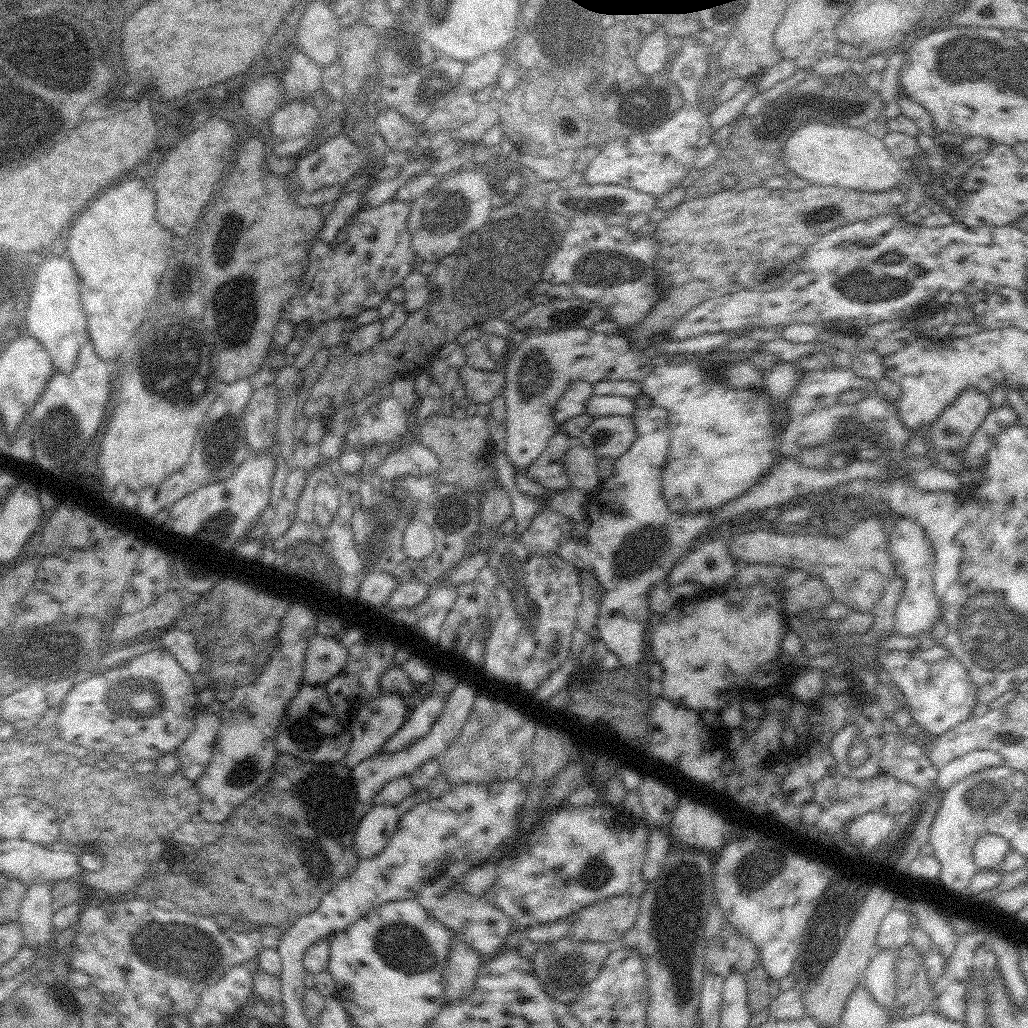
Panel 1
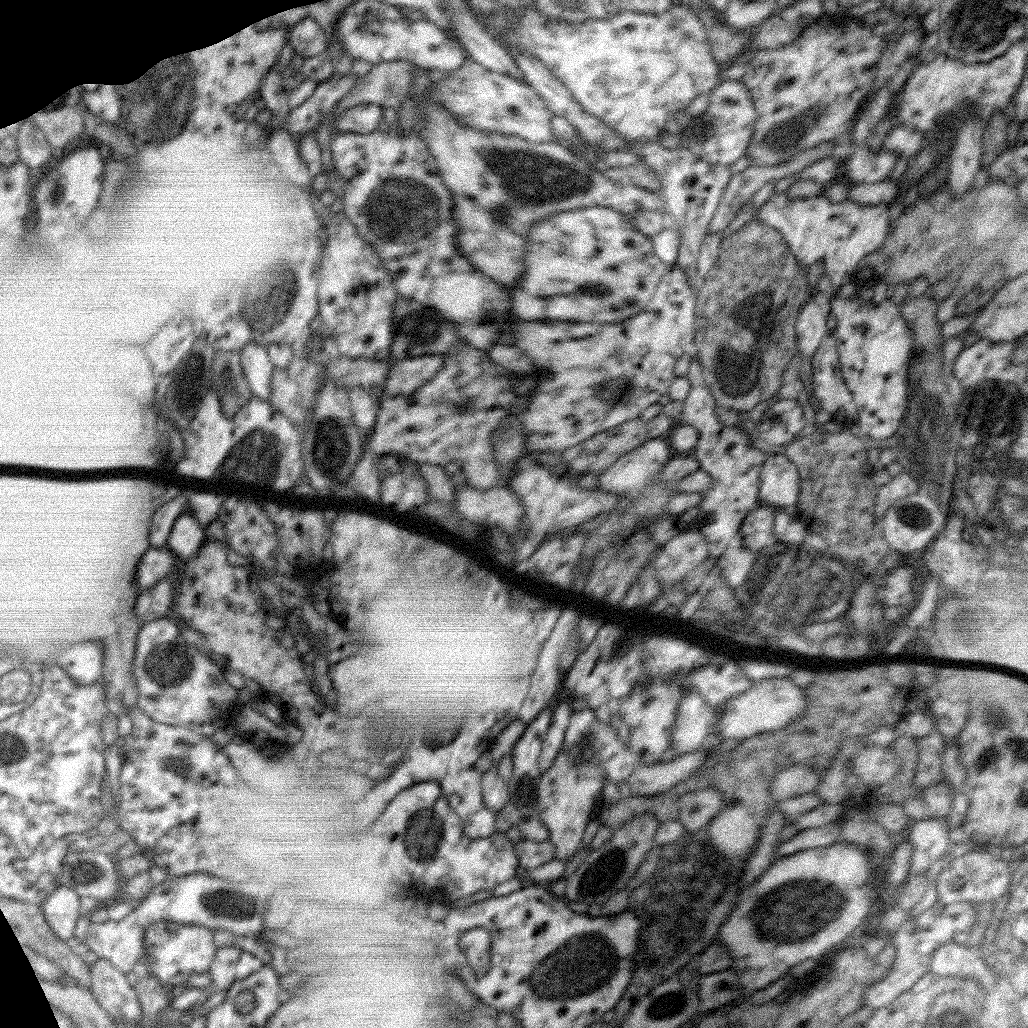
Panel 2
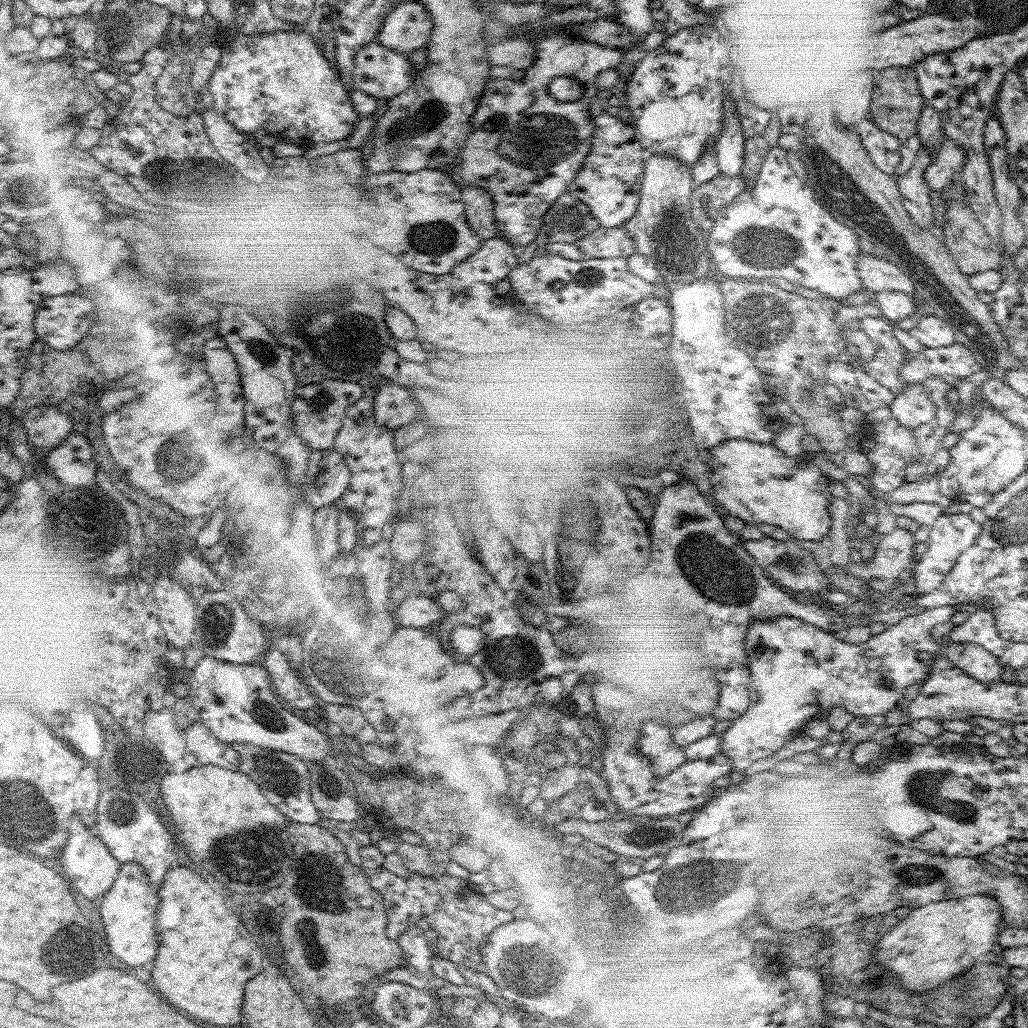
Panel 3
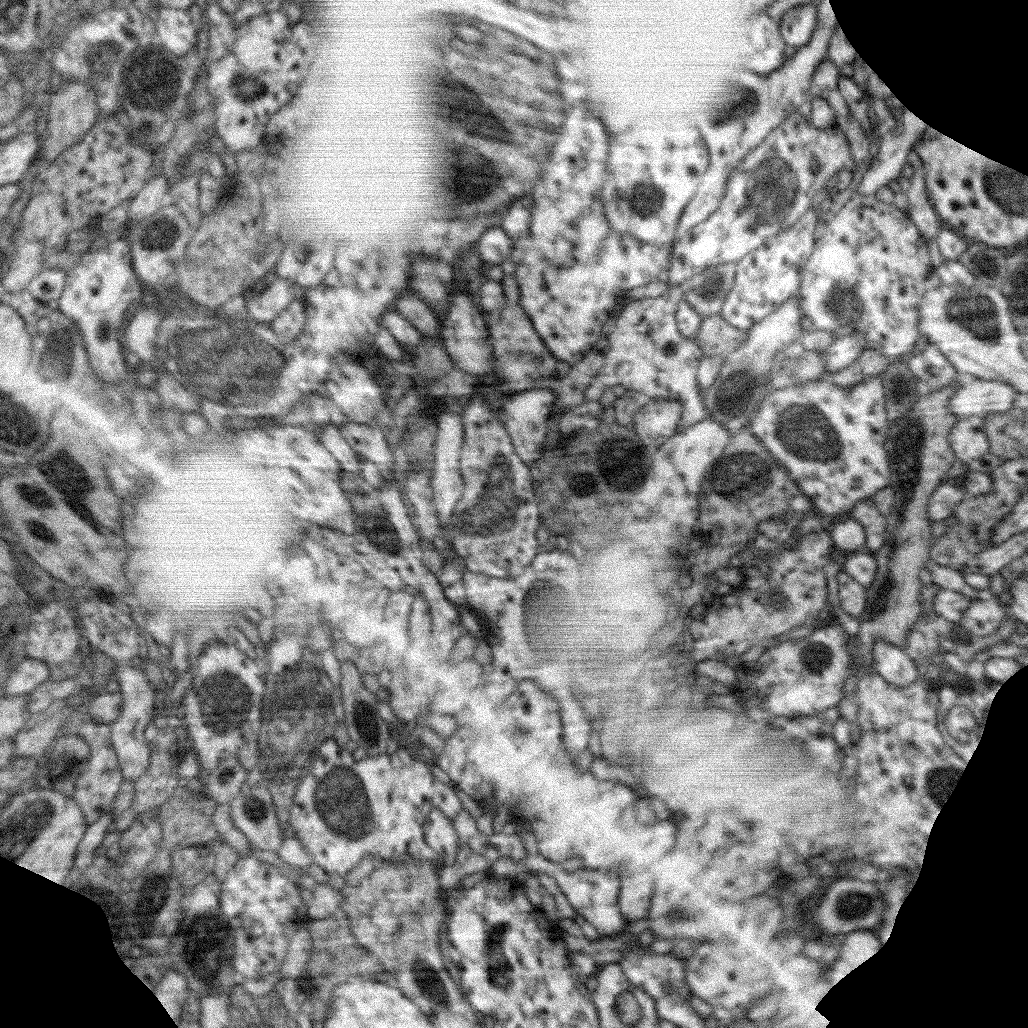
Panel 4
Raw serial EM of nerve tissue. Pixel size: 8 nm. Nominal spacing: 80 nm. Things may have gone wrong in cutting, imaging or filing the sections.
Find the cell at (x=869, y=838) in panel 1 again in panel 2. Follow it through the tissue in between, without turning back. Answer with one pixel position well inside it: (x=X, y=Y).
(x=155, y=564)

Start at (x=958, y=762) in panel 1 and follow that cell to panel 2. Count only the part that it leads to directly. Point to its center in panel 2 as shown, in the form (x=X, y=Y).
(x=82, y=662)

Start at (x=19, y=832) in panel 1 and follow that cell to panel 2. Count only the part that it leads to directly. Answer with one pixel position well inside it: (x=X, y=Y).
(x=992, y=211)

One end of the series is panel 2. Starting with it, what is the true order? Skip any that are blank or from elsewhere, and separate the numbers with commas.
2, 4, 3, 1

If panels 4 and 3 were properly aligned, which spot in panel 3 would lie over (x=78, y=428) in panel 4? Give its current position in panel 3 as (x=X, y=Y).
(x=299, y=822)

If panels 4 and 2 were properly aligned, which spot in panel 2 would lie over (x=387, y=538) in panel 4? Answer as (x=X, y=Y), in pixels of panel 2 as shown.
(x=617, y=645)

